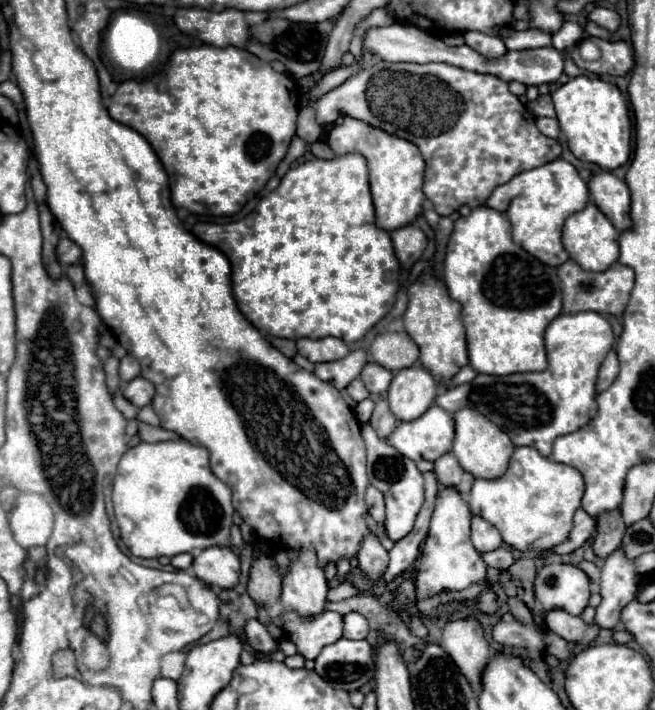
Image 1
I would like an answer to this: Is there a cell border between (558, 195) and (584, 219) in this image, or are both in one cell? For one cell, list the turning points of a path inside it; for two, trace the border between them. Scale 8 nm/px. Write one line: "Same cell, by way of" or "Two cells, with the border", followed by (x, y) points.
Two cells, with the border (570, 259), (569, 253), (564, 249), (562, 227), (565, 220), (573, 212), (582, 210), (587, 205), (587, 202), (591, 200)

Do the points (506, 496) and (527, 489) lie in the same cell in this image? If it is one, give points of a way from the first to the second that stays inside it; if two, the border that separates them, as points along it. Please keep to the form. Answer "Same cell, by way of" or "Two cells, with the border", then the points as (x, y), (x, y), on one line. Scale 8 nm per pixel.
Same cell, by way of (516, 496)

